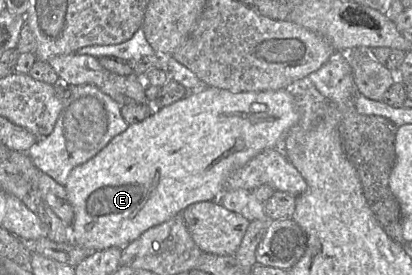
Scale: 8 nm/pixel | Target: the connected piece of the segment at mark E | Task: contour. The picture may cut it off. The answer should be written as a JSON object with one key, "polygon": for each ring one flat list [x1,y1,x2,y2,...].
{"polygon":[[206,86,196,91,190,91,185,97,170,105,162,108,155,108,143,121,130,124,125,131,113,137,94,157,77,165,71,170,64,185,68,199,74,209,74,220,69,226,71,241,94,251,101,251,111,247,123,248,137,239,149,228,181,214,190,204,217,200,225,190,226,177,232,170,246,164,263,150,270,148,281,149,281,142,284,135,296,125,299,120,299,103,294,94,286,88,256,92,231,92,214,86]]}

